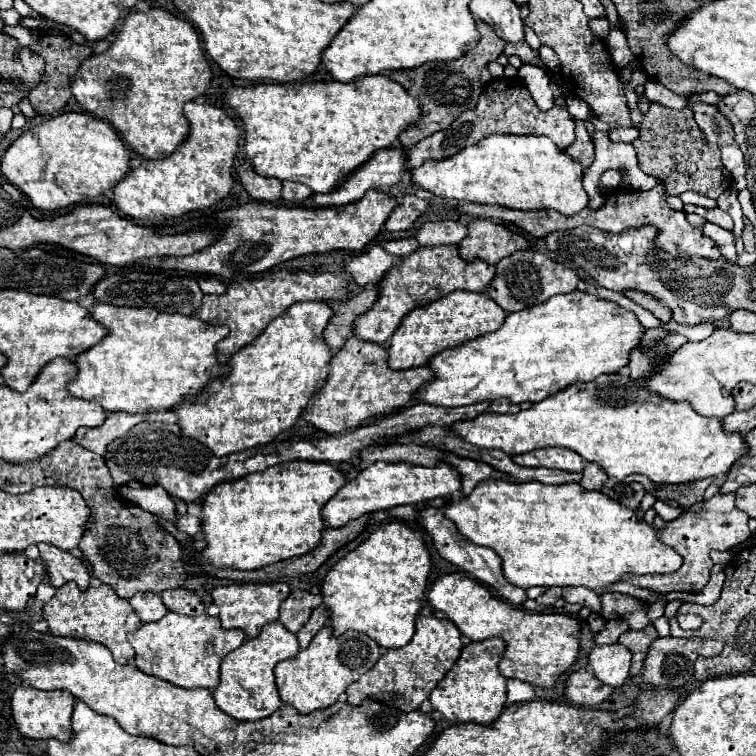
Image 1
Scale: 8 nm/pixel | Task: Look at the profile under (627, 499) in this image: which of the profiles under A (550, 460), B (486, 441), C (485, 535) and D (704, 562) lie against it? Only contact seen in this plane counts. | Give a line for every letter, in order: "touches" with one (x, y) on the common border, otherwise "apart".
A: apart
B: touches (616, 479)
C: touches (616, 501)
D: apart

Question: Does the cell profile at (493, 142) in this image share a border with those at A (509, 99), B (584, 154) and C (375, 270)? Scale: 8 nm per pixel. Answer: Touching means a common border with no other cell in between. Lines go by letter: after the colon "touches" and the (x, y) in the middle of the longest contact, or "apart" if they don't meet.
A: touches (485, 137)
B: touches (574, 160)
C: apart

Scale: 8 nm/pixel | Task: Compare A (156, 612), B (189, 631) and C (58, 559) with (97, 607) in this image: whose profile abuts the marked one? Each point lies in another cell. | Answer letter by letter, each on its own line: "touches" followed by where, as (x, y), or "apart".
A: touches (134, 611)
B: touches (130, 644)
C: touches (74, 583)

